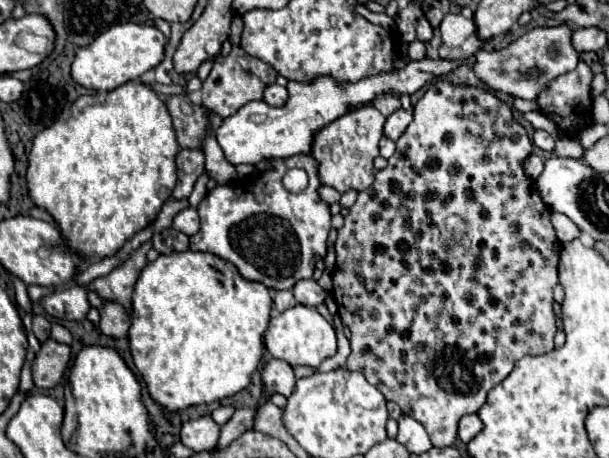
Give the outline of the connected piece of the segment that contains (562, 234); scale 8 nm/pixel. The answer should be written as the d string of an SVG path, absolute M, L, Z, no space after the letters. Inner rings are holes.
M552 213L552 225L556 229L556 235L562 243L570 243L574 239L580 237L580 229L566 217L566 215L560 215L560 213Z

